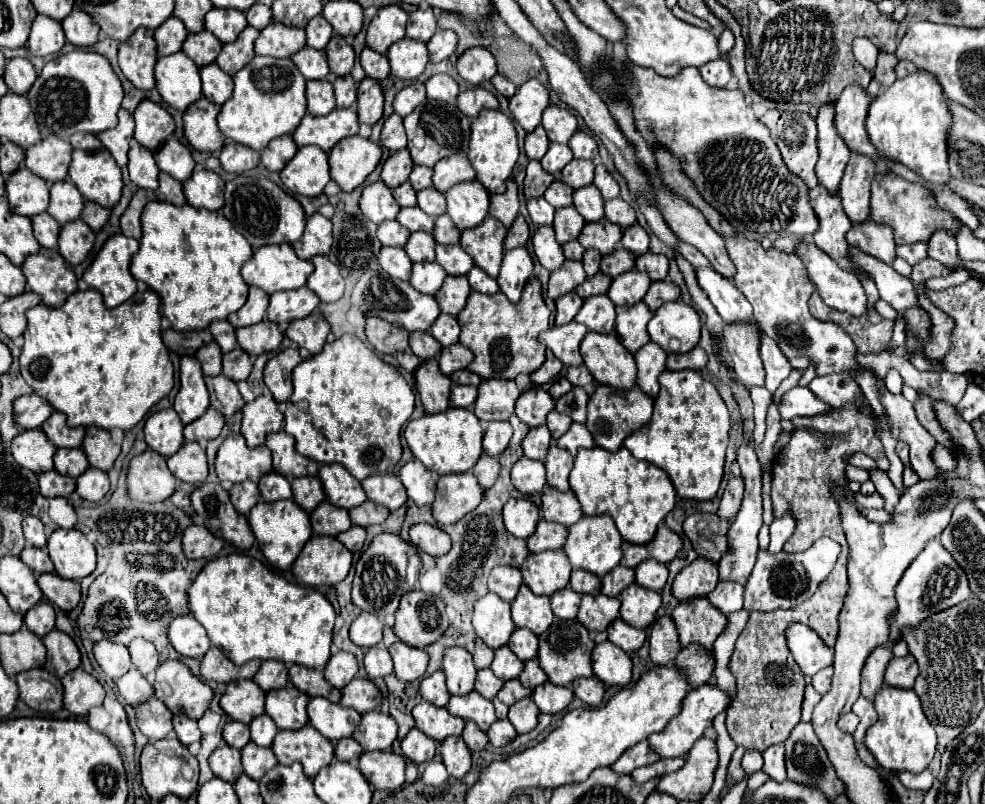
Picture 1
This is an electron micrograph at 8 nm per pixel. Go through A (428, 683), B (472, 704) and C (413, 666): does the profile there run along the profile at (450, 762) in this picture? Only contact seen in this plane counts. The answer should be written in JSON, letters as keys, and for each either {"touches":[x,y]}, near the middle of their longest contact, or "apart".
{"A":"apart","B":"apart","C":"apart"}

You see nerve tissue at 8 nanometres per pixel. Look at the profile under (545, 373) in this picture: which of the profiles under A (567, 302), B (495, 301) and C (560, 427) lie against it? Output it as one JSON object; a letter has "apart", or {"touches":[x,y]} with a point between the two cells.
{"A":"apart","B":{"touches":[541,364]},"C":"apart"}

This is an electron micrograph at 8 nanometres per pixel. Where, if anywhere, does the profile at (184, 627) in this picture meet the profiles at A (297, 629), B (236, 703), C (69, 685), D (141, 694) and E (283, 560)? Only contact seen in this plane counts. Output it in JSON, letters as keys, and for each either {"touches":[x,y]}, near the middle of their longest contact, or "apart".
{"A":{"touches":[202,626]},"B":"apart","C":"apart","D":"apart","E":"apart"}

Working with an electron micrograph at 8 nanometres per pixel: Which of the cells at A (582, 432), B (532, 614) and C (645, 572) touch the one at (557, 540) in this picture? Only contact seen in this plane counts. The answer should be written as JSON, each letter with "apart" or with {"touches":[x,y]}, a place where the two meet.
{"A":"apart","B":"apart","C":"apart"}

